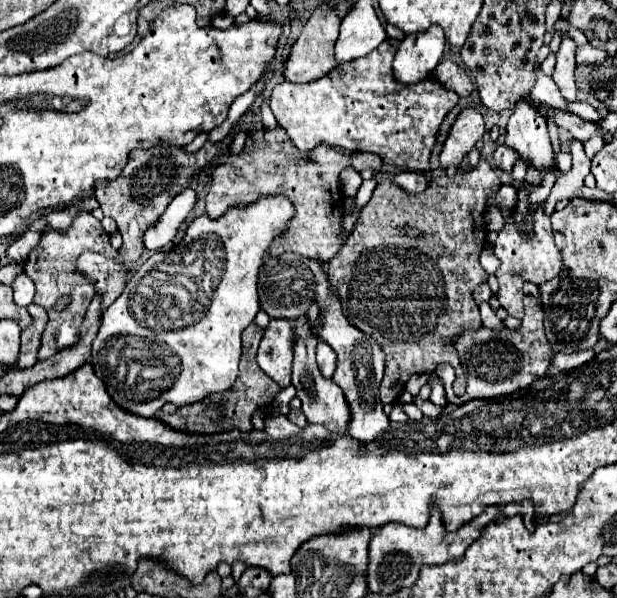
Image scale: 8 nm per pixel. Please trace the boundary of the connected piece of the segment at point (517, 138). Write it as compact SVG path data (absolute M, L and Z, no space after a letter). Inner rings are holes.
M527 99L519 101L519 107L515 107L515 113L509 117L505 145L517 151L519 159L537 169L541 175L543 171L557 167L547 135L547 119L541 113L535 113Z

